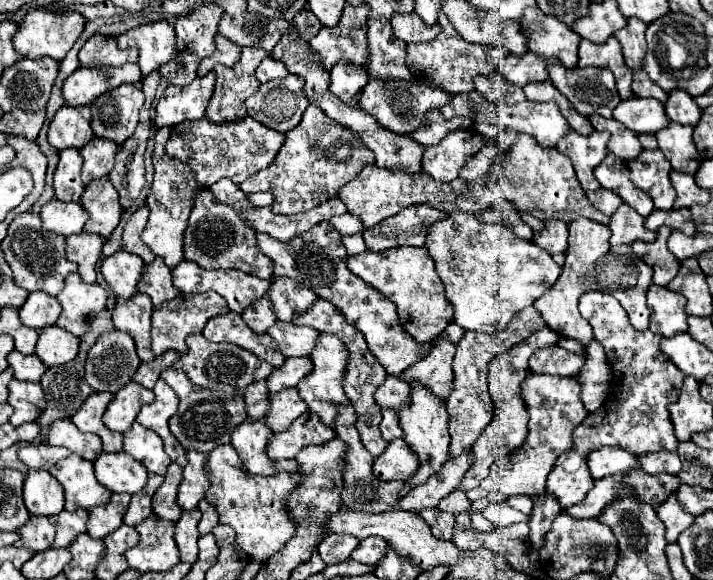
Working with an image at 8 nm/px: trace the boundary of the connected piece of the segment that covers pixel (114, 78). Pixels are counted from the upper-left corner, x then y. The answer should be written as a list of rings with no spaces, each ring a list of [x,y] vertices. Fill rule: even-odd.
[[[138,64],[122,66],[122,68],[84,68],[80,66],[74,70],[62,86],[62,94],[70,106],[88,106],[92,104],[100,94],[108,92],[112,86],[120,86],[122,82],[136,82],[140,80],[140,68]]]

